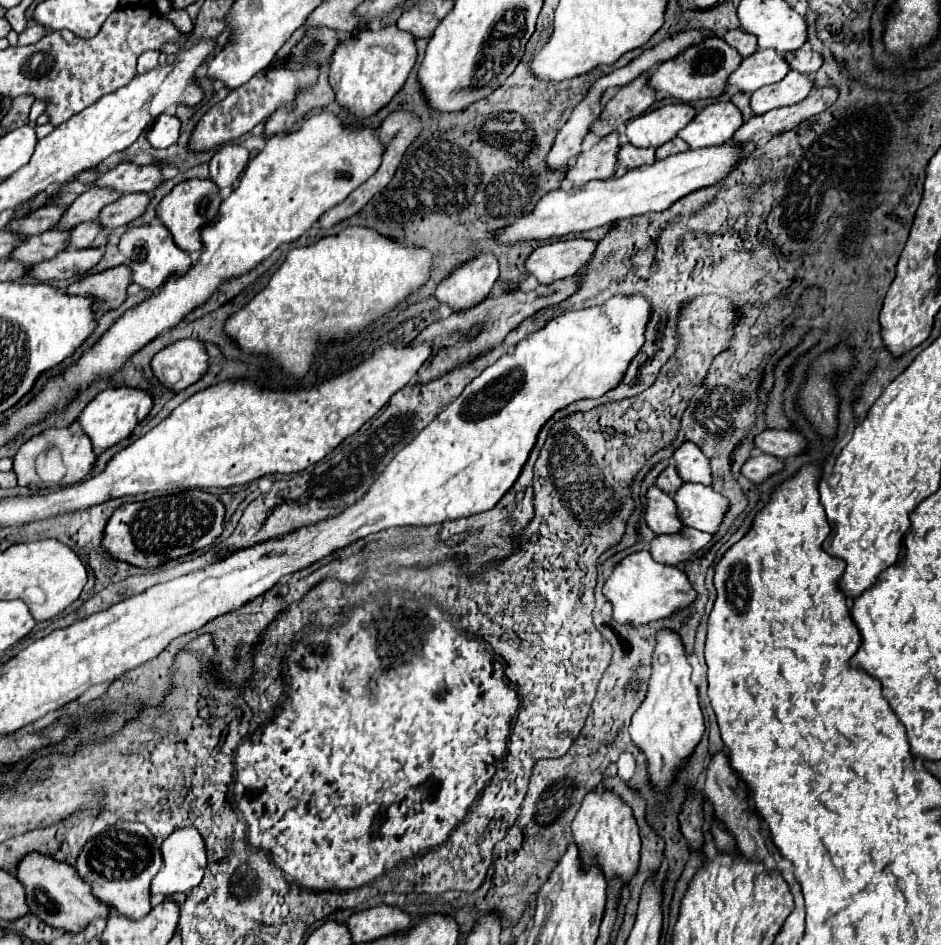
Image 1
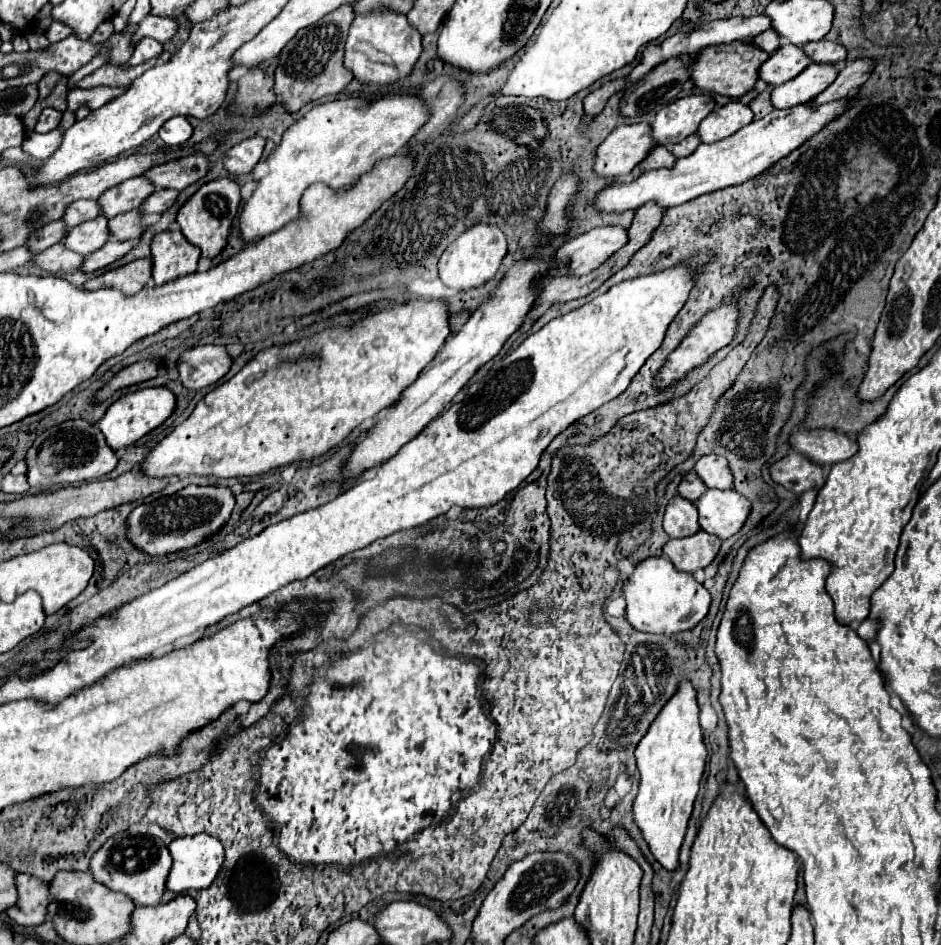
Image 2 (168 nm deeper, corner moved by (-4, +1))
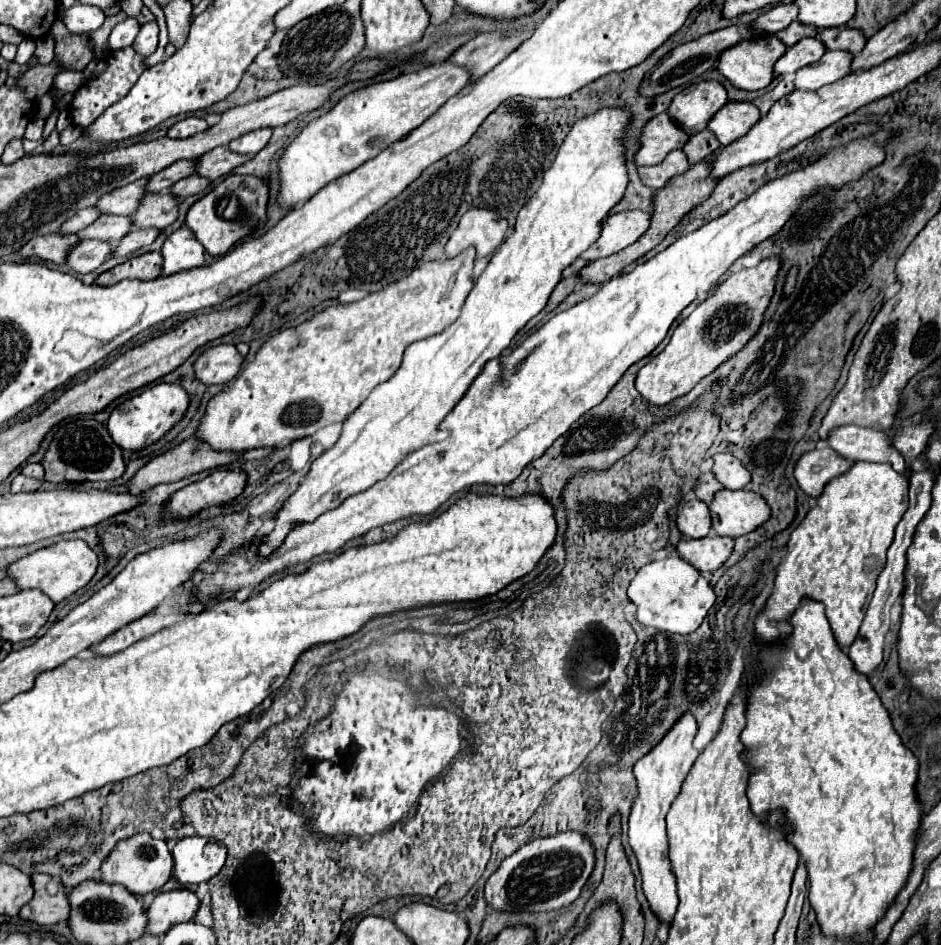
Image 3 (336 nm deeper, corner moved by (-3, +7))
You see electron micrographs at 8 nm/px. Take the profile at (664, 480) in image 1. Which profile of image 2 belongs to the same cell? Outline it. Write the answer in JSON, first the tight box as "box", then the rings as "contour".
{"box":[678,472,708,502],"contour":[[[694,472],[686,474],[678,486],[678,494],[692,502],[696,502],[696,498],[700,498],[700,494],[704,494],[704,490],[708,490],[708,488],[704,486],[704,482],[700,482],[700,478]]]}

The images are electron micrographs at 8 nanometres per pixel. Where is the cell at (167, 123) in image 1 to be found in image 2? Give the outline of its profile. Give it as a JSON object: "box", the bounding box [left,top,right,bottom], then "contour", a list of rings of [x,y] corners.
{"box":[160,118,194,146],"contour":[[[172,118],[160,128],[160,138],[166,146],[182,146],[190,140],[194,128],[186,118]]]}

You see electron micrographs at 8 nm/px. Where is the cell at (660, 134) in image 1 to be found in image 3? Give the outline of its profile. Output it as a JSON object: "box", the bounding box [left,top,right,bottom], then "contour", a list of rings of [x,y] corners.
{"box":[667,82,727,134],"contour":[[[699,82],[681,90],[667,114],[687,134],[705,130],[709,118],[727,102],[727,90],[719,82]]]}

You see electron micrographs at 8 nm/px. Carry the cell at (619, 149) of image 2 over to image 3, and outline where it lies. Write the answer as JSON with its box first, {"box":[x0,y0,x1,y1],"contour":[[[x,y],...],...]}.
{"box":[633,112,689,166],"contour":[[[663,112],[643,126],[643,134],[639,138],[639,150],[633,154],[635,164],[637,166],[659,164],[667,156],[667,152],[683,148],[687,138],[689,136],[681,128],[677,128],[671,122],[671,118]]]}

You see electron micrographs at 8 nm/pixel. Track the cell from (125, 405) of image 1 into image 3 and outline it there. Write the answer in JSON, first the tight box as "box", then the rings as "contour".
{"box":[107,384,189,450],"contour":[[[155,384],[145,388],[139,396],[133,396],[121,402],[107,420],[107,430],[119,448],[139,450],[147,444],[157,442],[163,434],[167,434],[185,414],[189,406],[189,396],[179,384]]]}

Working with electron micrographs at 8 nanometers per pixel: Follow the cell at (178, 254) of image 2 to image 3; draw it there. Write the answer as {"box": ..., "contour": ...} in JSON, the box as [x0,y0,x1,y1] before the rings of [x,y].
{"box":[161,226,205,276],"contour":[[[185,226],[167,236],[161,248],[163,256],[163,276],[171,276],[179,270],[195,268],[205,264],[205,250],[193,236],[193,232]]]}

